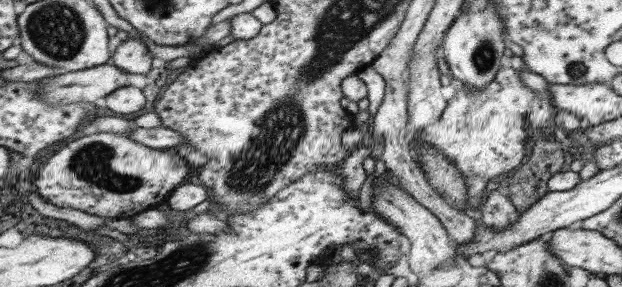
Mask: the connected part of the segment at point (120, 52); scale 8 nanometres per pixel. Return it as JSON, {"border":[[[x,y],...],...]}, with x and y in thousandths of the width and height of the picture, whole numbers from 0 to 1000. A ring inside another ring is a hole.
{"border":[[[206,129],[190,143],[177,185],[178,226],[211,258],[235,258],[244,195],[227,139]]]}

